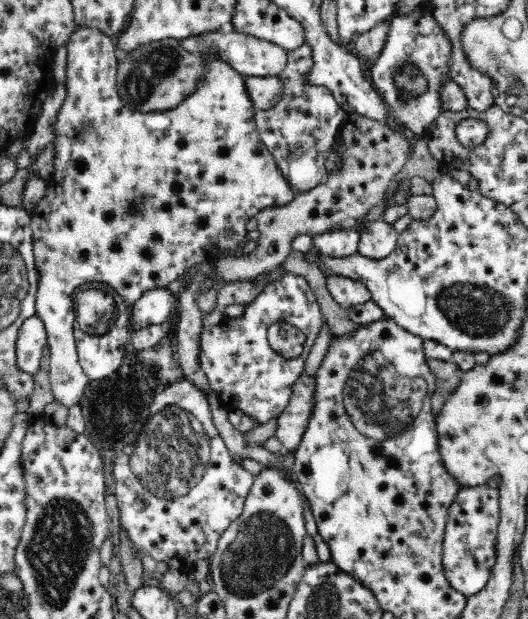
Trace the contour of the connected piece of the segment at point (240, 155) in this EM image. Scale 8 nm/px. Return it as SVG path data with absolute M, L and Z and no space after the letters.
M77 28L70 36L67 43L66 57L66 99L62 107L58 109L56 121L52 125L52 145L54 146L54 171L46 178L46 195L29 211L32 219L33 250L35 269L38 272L38 286L35 302L35 315L42 320L46 330L46 341L50 348L50 372L49 382L53 397L70 407L80 401L84 395L86 386L91 381L84 374L79 365L77 347L75 340L76 320L76 296L81 290L88 288L101 288L104 291L116 294L120 307L125 309L128 305L136 304L137 300L149 290L155 288L166 288L182 277L186 271L201 262L210 262L224 255L224 251L238 247L240 241L246 237L246 223L250 217L254 217L260 210L272 206L282 206L294 199L295 192L288 185L287 178L280 172L276 165L275 157L272 156L267 145L260 141L259 133L256 131L255 112L253 101L245 88L245 76L238 73L225 59L220 59L213 51L202 51L200 56L206 61L206 75L202 77L202 83L191 95L187 95L174 109L164 111L153 111L140 113L128 110L124 102L120 100L116 92L117 54L114 38L98 31L98 28Z

